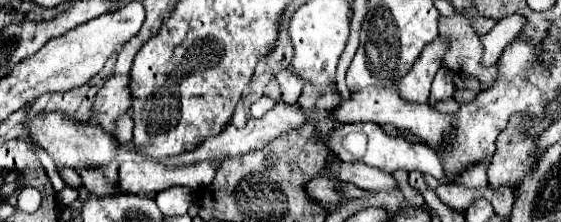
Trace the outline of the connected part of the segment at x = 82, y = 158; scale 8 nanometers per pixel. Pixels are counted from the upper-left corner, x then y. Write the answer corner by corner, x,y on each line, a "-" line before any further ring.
37,113
37,115
29,115
27,117
27,125
31,129
31,141
43,145
53,161
55,167
79,167
79,165
93,165
93,167
103,167
109,165
111,161
117,159
117,147
119,141
111,135
107,135
101,127
97,125
89,125
89,123
81,123
73,117
65,117
61,113

